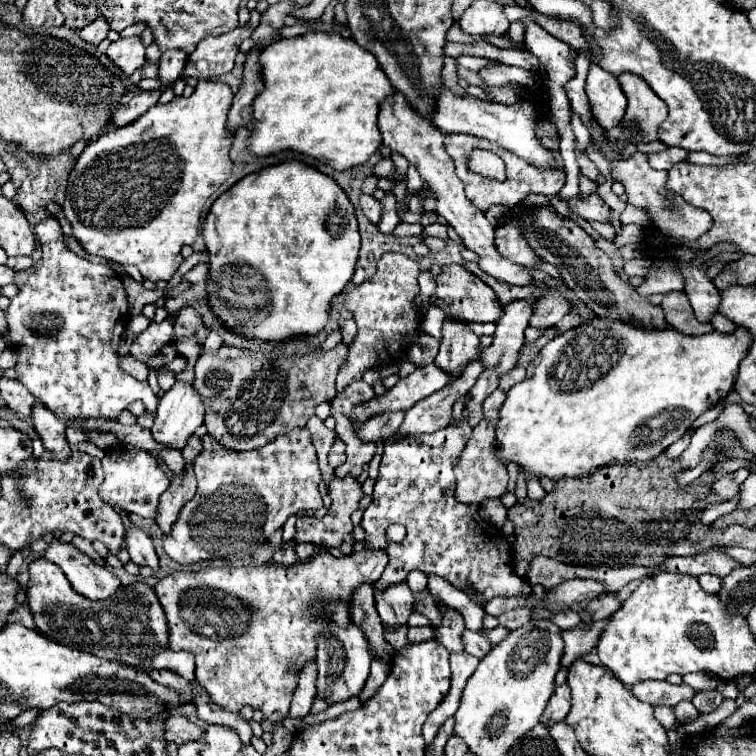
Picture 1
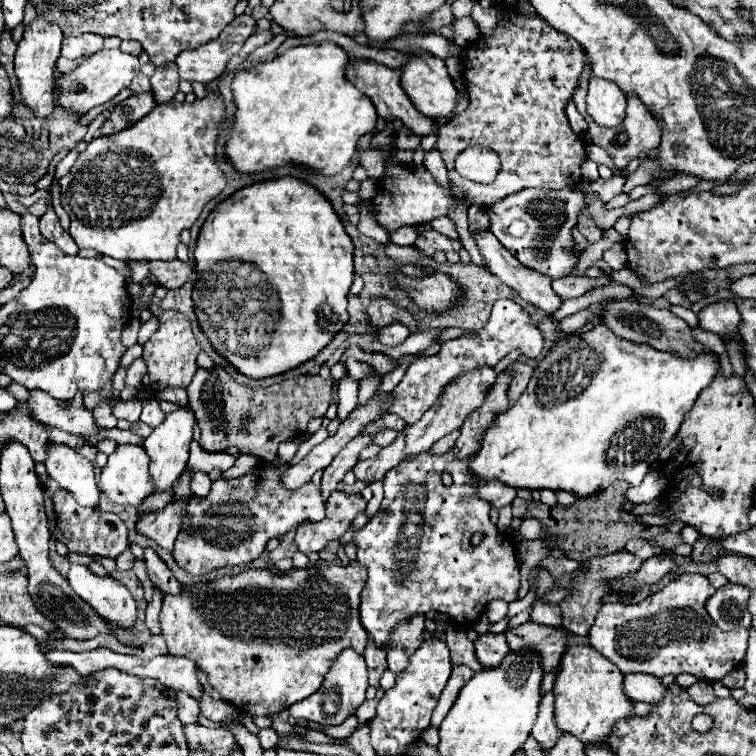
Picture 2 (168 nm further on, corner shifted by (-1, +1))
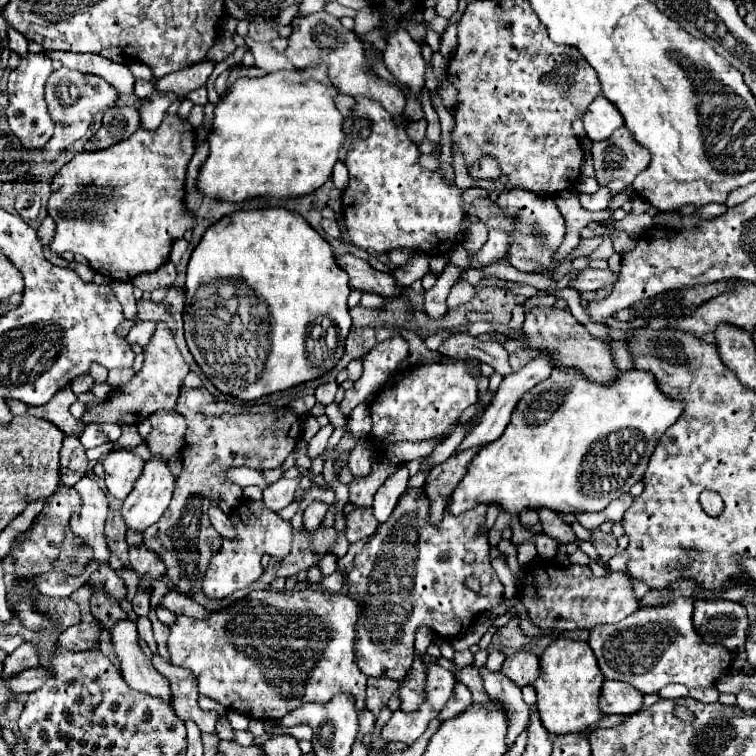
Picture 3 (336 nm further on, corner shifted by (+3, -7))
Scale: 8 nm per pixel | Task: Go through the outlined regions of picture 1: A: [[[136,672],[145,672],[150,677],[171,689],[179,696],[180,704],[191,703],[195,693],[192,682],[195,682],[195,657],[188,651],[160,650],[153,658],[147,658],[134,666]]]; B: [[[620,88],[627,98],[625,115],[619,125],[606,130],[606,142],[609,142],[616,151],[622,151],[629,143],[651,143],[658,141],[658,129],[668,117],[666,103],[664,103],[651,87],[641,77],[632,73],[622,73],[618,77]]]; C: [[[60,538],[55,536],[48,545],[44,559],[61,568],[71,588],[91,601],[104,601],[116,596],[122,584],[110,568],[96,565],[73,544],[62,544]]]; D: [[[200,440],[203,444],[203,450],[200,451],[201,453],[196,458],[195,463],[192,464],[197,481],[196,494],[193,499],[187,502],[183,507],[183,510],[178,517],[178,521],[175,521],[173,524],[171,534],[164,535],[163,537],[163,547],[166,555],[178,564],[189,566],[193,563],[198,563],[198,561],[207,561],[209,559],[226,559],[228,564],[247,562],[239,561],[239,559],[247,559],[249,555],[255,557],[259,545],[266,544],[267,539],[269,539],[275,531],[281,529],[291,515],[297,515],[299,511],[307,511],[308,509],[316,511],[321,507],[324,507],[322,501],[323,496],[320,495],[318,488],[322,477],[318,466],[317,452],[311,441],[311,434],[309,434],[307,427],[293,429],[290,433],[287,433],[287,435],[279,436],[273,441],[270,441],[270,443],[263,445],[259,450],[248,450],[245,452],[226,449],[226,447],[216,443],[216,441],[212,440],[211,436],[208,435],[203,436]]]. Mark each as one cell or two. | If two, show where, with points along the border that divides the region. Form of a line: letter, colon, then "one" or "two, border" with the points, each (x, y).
A: two, border (149, 673), (158, 669), (167, 669), (176, 672), (191, 684)
B: one
C: one
D: one

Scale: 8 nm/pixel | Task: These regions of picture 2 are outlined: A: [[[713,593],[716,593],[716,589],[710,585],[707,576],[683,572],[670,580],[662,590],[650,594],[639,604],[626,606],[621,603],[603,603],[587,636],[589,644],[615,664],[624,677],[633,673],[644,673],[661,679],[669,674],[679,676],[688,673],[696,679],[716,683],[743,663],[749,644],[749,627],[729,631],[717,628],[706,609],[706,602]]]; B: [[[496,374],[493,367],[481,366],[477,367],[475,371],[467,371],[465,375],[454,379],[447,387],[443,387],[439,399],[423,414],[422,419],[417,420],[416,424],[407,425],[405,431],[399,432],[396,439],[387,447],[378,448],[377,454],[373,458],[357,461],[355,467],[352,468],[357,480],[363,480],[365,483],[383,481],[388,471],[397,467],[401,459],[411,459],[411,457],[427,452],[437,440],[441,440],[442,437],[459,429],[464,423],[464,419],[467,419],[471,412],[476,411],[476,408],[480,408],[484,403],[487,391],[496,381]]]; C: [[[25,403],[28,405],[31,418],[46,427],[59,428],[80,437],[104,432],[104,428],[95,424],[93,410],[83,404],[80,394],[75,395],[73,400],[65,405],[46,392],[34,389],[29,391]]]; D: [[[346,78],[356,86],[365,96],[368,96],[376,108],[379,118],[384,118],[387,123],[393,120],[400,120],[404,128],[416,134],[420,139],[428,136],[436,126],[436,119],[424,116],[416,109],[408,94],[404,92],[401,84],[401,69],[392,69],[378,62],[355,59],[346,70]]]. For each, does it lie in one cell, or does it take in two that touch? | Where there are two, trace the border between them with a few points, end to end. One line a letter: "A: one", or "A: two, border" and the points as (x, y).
A: one
B: two, border (405, 431), (404, 445), (402, 458)
C: one
D: one

